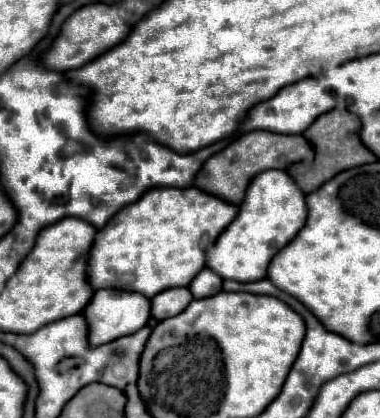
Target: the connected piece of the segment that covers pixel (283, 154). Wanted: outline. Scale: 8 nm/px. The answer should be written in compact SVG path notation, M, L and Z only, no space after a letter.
M250 131L234 139L222 153L212 155L196 173L194 187L204 193L210 193L226 203L240 205L244 199L244 191L248 181L268 169L286 169L292 163L310 159L314 155L310 143L302 135L278 135L270 131Z

